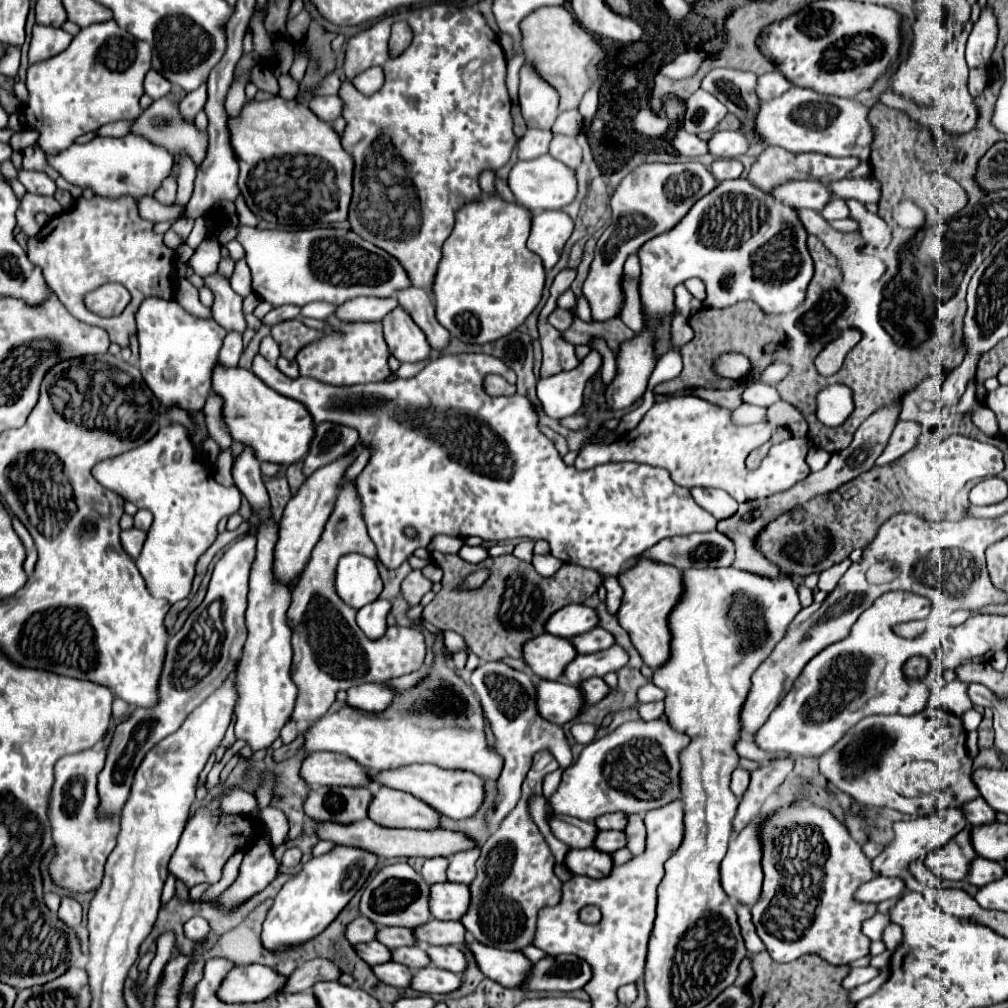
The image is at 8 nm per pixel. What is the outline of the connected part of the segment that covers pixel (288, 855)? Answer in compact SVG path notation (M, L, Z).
M289 848L285 854L283 854L283 866L285 868L293 868L293 866L297 866L299 864L299 860L301 860L301 850L299 848Z

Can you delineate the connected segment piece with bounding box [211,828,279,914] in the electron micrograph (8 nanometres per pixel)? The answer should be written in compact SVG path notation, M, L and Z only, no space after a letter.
M265 828L265 836L261 836L259 842L245 852L237 880L223 894L211 900L211 904L215 904L225 914L235 912L241 904L245 904L251 896L265 890L277 878L279 864L273 858L267 832L269 830Z

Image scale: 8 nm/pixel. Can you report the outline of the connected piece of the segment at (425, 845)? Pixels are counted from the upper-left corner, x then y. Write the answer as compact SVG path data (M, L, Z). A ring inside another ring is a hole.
M369 818L349 824L349 826L341 826L341 824L317 824L317 834L321 840L331 840L335 844L343 844L343 846L353 846L353 848L363 848L379 858L411 858L411 856L421 856L421 858L451 858L451 854L459 852L459 850L469 850L469 848L477 848L475 840L471 840L467 834L455 832L455 830L393 830L393 828L385 828L379 826L375 822L371 822Z

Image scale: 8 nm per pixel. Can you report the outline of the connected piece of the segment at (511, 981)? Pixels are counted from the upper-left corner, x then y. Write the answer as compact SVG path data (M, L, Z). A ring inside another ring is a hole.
M479 942L471 946L471 952L475 954L481 972L501 986L519 988L527 984L527 968L531 968L533 962L529 962L523 952L507 952Z

